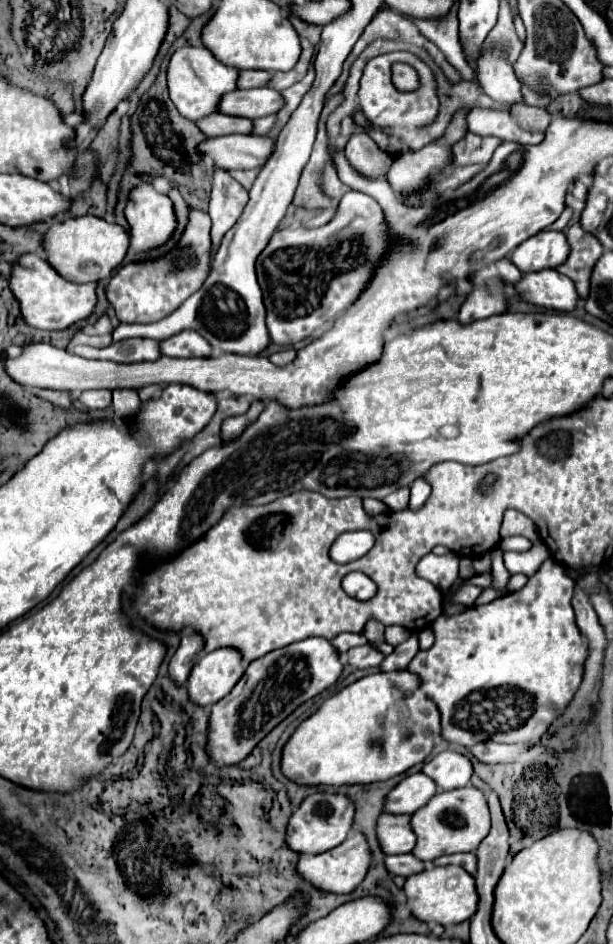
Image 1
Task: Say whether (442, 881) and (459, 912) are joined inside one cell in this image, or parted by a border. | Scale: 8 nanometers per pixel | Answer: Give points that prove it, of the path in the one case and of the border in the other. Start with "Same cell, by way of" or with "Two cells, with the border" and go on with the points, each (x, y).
Same cell, by way of (444, 896)

